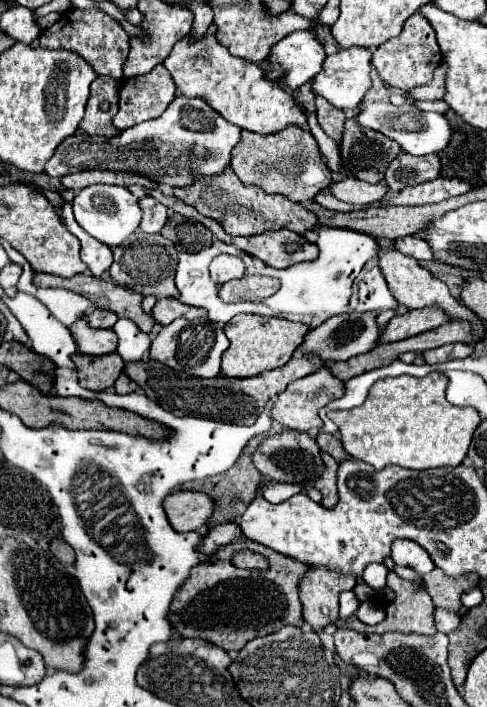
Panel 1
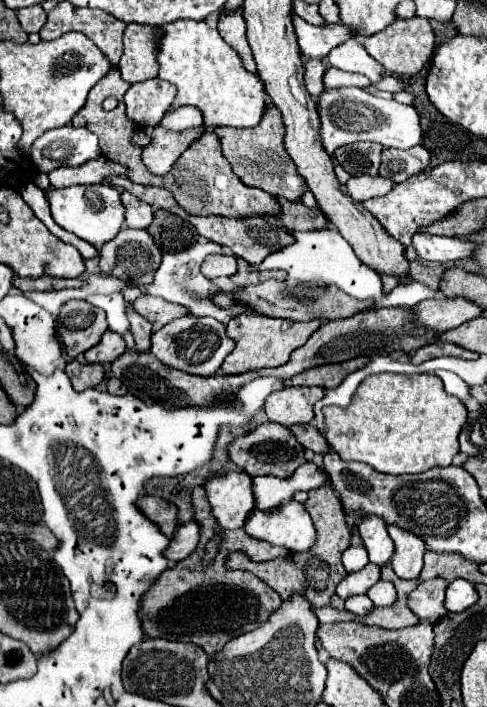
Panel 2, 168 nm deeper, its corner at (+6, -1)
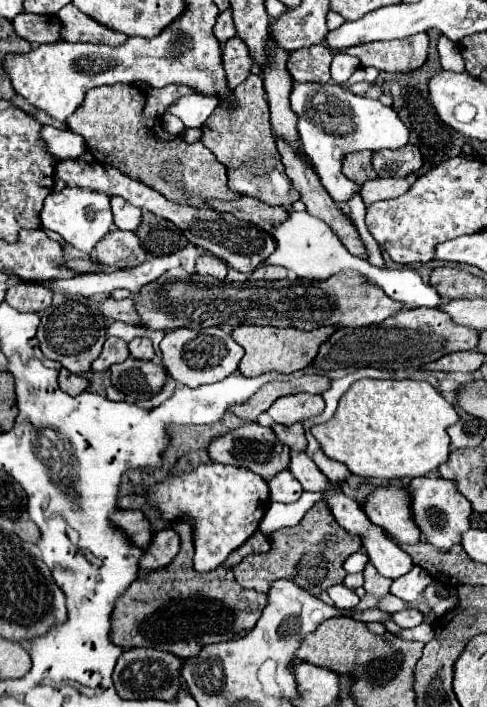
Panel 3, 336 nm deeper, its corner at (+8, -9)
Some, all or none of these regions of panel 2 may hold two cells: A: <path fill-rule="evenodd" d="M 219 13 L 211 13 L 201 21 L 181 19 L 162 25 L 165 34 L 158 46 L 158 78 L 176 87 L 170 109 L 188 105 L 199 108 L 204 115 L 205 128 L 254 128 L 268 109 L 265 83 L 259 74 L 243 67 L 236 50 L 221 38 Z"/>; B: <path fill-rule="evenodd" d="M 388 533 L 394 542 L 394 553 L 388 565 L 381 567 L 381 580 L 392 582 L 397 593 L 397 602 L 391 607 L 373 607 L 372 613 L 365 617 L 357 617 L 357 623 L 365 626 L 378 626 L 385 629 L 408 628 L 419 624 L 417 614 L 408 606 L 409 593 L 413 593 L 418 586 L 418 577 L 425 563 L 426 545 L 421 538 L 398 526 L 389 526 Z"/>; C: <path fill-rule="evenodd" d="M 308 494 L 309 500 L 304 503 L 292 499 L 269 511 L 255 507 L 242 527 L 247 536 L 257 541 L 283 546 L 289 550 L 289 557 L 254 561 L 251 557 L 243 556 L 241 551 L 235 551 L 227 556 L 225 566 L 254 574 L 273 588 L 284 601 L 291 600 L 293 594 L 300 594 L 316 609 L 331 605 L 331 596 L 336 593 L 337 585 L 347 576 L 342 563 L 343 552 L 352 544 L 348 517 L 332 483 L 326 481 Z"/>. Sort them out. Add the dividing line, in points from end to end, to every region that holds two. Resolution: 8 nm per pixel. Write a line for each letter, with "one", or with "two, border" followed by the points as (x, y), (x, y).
A: one
B: two, border (389, 564), (400, 577), (416, 580)
C: two, border (304, 503), (304, 508), (316, 531), (316, 540), (310, 549), (303, 552), (290, 553)

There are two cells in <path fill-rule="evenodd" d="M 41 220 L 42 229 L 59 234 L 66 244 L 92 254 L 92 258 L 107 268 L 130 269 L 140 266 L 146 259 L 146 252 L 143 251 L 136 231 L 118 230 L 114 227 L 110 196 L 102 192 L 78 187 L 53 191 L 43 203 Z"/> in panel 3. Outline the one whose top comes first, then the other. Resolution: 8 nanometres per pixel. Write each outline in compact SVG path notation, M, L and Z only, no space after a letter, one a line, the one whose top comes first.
M66 187L61 191L51 192L43 203L41 220L42 229L59 234L66 244L90 254L93 254L97 242L115 228L110 196L78 187Z
M114 228L97 242L92 256L107 268L130 269L142 264L146 252L136 231Z

